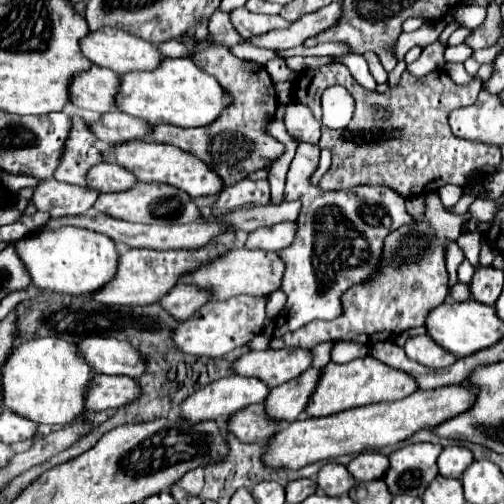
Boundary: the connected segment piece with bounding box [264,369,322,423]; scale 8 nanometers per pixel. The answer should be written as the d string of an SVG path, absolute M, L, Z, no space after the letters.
M308 369L296 379L278 385L270 391L266 399L266 411L276 421L296 421L304 407L308 407L308 399L316 389L316 379L320 377L322 369Z

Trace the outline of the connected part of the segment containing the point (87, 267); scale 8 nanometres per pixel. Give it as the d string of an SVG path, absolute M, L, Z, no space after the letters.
M60 227L54 231L44 229L38 235L16 241L16 251L28 267L34 287L74 297L94 295L100 287L108 285L108 281L116 277L116 263L120 255L112 239L80 227Z

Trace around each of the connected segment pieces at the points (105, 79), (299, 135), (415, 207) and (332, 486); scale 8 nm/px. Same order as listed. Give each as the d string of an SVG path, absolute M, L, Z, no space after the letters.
M92 67L90 71L72 79L70 85L70 101L88 111L108 113L116 109L116 93L120 87L120 77L102 67Z
M292 99L286 107L286 115L284 115L284 123L288 133L300 143L300 141L308 141L308 143L318 143L320 139L320 127L322 123L318 119L314 119L312 111L300 103L298 99Z
M418 195L418 197L406 199L406 209L408 209L410 215L414 215L414 217L418 219L418 217L424 213L424 197Z
M326 463L318 471L318 489L330 497L338 495L348 495L348 491L356 485L354 477L348 473L348 469L340 463Z

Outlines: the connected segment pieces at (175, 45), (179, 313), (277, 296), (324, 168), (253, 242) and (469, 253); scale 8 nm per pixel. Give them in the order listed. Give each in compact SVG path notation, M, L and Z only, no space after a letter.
M168 41L168 43L160 43L160 53L164 55L164 57L186 57L188 55L188 51L186 51L186 47L182 45L182 43L178 43L178 41Z
M180 283L176 285L162 301L160 305L168 309L176 319L190 319L196 309L204 307L204 303L212 301L212 293L208 289L196 289L192 283Z
M274 291L274 293L268 297L264 335L272 335L272 331L274 331L274 319L276 319L276 313L280 313L280 311L284 309L284 303L286 303L286 295L284 295L284 291Z
M322 149L320 152L319 164L317 170L312 175L310 181L313 185L317 185L322 176L329 170L332 161L332 154L328 149Z
M278 223L274 227L256 229L248 235L246 247L248 249L264 249L264 251L282 251L284 247L292 245L296 235L296 223Z
M462 233L456 243L460 245L460 249L464 251L464 257L478 267L478 255L480 255L480 247L484 243L484 237L480 237L480 233Z

